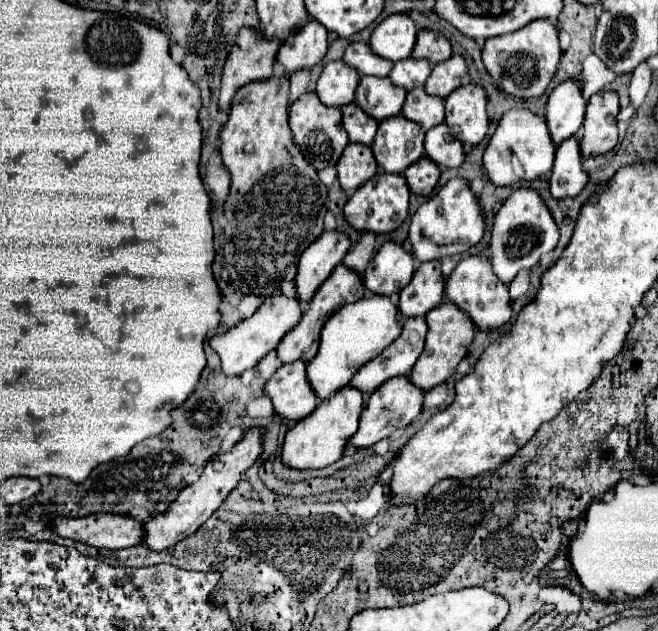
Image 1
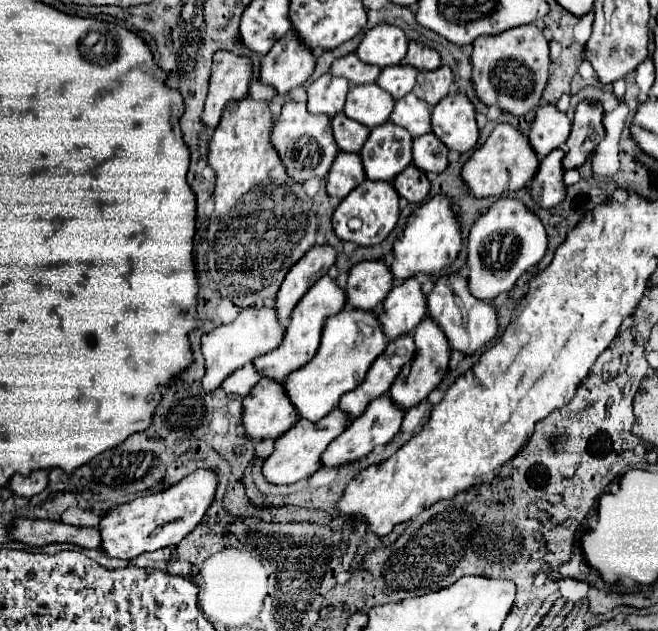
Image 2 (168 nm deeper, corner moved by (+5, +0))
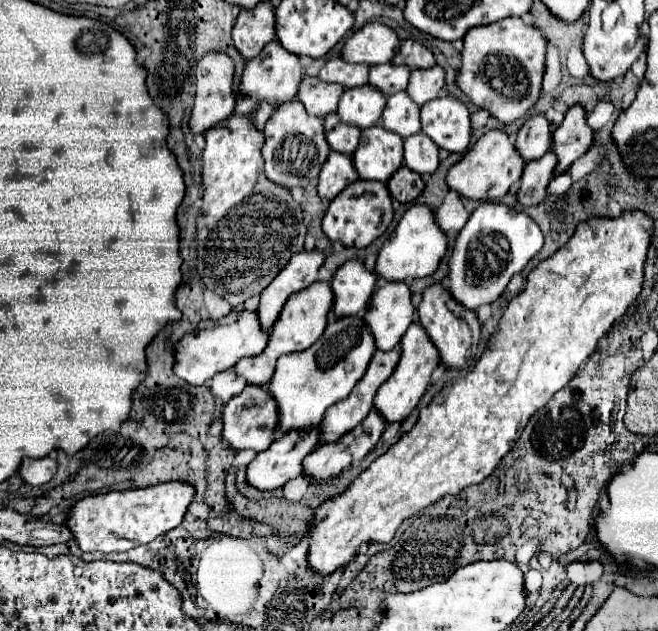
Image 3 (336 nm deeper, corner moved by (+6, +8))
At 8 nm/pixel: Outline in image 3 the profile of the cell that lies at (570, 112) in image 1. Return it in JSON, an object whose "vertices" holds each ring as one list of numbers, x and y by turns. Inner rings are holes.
{"vertices":[[535,115,523,123,517,133,515,149,525,161,543,157,551,149,551,125,543,115]]}

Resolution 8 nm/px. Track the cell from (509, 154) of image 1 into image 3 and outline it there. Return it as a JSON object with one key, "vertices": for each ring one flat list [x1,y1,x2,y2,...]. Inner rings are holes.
{"vertices":[[489,131,485,133,465,155,459,163,455,163,447,171,447,185,451,191,459,193,467,199,481,199,481,201,497,201,501,199,509,187,521,179,521,171,525,167,525,161,517,155,513,143,503,131]]}

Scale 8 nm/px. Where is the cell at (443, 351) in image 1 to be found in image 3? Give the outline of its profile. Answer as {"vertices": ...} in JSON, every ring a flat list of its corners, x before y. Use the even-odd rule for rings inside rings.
{"vertices":[[411,325,407,329,407,333,401,339,401,359,393,371,393,375,385,381,383,387,379,387,375,399,373,399,373,407,377,409,377,413,387,421,387,423,403,423,411,411,417,407,419,399,423,397,431,373,437,367,437,349,433,347,433,343,429,343,429,339,425,339,425,333,421,331,421,325]]}

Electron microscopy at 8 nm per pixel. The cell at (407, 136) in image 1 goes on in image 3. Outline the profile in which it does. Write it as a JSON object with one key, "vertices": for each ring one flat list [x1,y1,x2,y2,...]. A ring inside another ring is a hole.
{"vertices":[[381,125,361,131,361,141,353,153,353,165,359,179,383,181,401,167,403,163,403,139,385,131]]}

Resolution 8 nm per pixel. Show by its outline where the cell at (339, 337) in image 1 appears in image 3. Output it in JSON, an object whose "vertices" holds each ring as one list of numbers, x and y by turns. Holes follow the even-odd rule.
{"vertices":[[359,317,335,319,325,327,321,339,313,343,313,347,281,355,277,361,277,369,273,379,269,381,269,395,277,403,279,423,277,431,301,431,307,427,317,427,333,403,345,399,355,383,363,377,371,357,375,353,375,343,369,327]]}

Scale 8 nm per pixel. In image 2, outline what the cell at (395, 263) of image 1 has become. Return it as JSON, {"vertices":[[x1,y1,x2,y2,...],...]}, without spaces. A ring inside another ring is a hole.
{"vertices":[[380,259,362,261,350,269,346,297,350,305,368,311,382,303,392,287,394,287,392,271,384,261]]}

